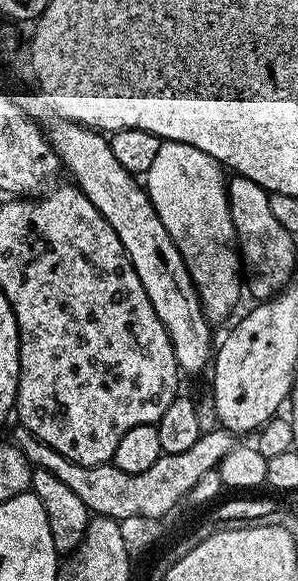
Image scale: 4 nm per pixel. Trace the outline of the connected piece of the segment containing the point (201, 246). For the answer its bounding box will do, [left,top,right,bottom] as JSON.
[144,139,244,321]

